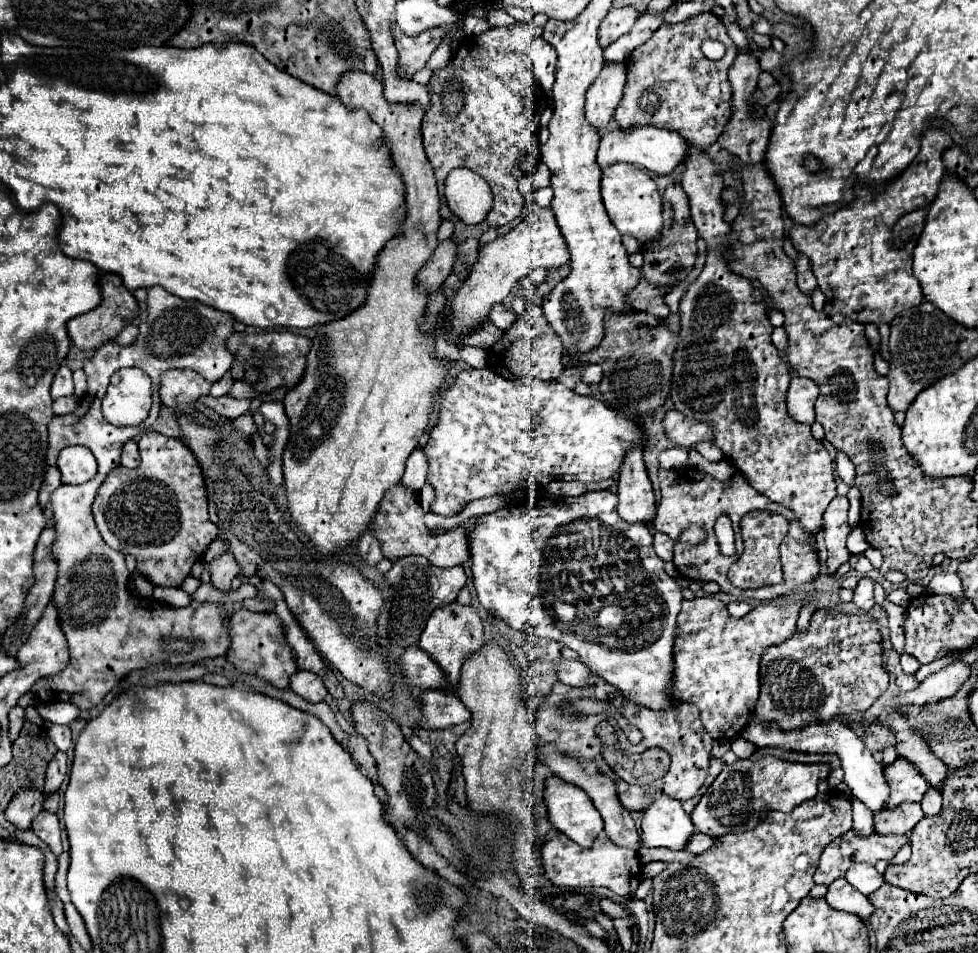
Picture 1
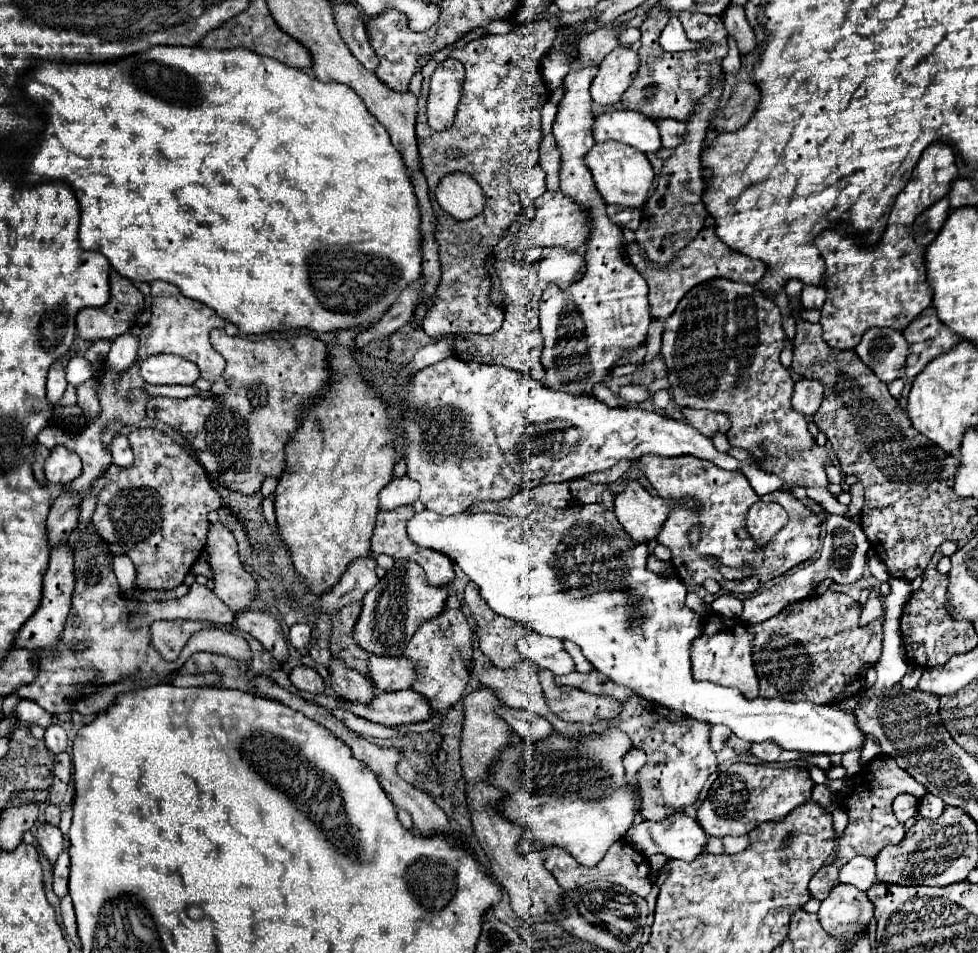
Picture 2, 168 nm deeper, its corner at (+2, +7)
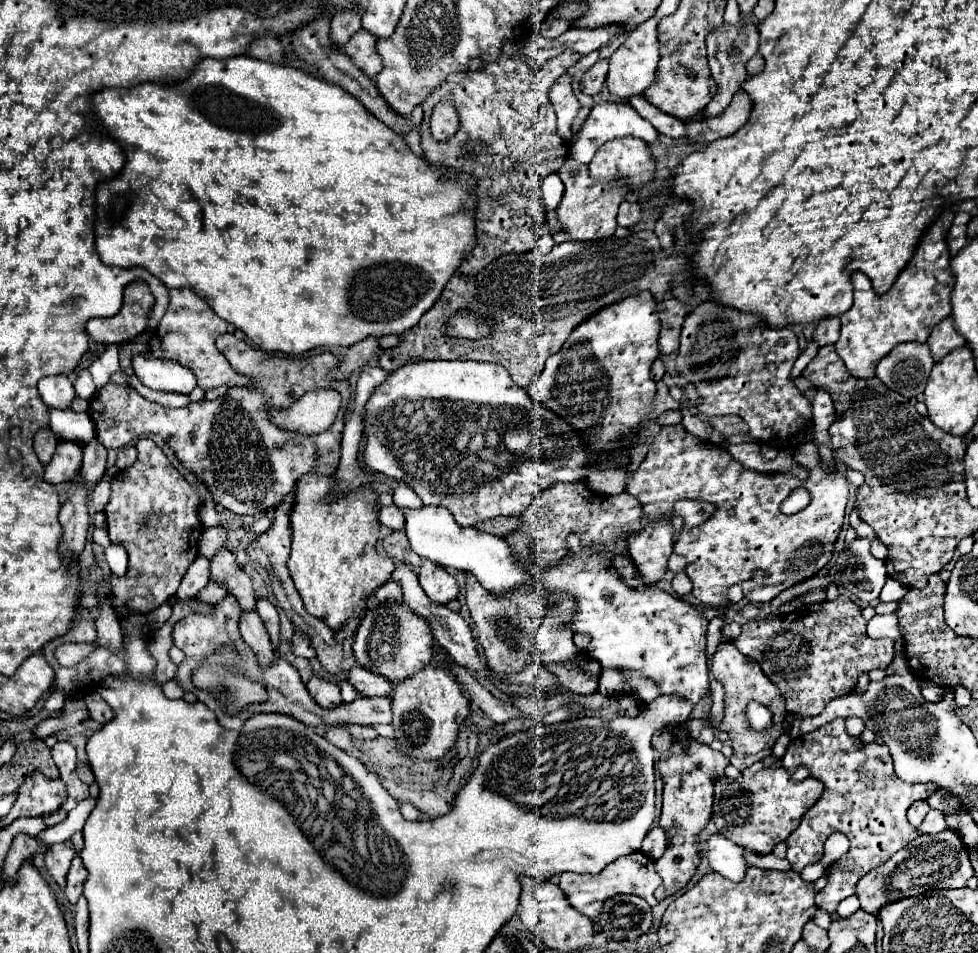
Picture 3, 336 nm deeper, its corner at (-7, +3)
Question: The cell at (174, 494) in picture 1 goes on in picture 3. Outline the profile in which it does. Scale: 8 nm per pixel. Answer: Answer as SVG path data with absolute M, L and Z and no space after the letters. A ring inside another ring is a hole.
M140 439L136 443L138 457L134 465L122 469L116 473L112 481L112 495L110 501L104 507L106 515L106 529L110 535L110 541L114 545L122 545L128 551L128 571L122 577L116 577L114 573L108 575L110 583L110 595L112 595L112 607L118 617L124 617L128 611L132 613L150 613L162 603L166 603L178 589L188 565L198 557L198 539L204 531L200 517L198 517L198 505L200 495L194 485L190 485L166 459L162 449L152 439Z

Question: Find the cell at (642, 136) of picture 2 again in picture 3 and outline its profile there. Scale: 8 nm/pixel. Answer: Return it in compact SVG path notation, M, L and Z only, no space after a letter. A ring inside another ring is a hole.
M600 101L592 107L590 115L586 117L586 121L582 123L580 131L572 137L572 147L570 147L570 157L580 161L580 163L590 163L592 155L596 153L596 149L600 145L604 145L606 141L612 141L612 139L618 139L618 137L640 137L644 139L648 145L656 143L658 139L658 131L652 127L652 123L648 123L646 119L642 119L628 103L616 103L616 101Z

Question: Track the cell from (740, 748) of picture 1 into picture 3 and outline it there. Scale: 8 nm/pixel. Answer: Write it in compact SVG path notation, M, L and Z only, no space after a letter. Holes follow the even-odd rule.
M844 719L828 723L824 729L816 729L808 735L794 739L782 757L782 765L788 771L808 767L810 777L824 783L824 797L814 809L814 817L804 817L800 829L786 841L788 861L792 865L794 843L824 843L830 833L840 831L850 839L850 851L838 861L828 865L828 883L824 891L816 895L816 905L828 913L836 911L838 903L856 893L856 883L868 871L884 865L896 851L904 849L918 837L918 831L908 823L906 811L918 799L928 799L936 785L908 785L900 781L892 769L892 759L868 759L868 747L862 751L858 737L846 733Z

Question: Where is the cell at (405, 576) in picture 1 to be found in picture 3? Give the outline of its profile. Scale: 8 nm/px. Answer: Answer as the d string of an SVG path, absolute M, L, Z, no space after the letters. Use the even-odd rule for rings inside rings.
M382 603L378 609L368 609L354 635L354 657L360 667L392 681L400 683L416 675L432 659L432 635L428 625L414 617L410 609L398 603Z

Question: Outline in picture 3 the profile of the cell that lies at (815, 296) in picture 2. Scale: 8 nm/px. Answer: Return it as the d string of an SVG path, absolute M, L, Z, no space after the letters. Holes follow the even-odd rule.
M840 319L822 321L822 323L816 325L816 329L814 329L814 341L818 343L818 347L836 345L838 337L840 337Z

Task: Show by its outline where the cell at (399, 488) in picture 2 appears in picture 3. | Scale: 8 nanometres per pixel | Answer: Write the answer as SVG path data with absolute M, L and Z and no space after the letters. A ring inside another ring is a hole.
M390 505L390 507L384 507L380 511L380 523L392 531L402 531L404 529L404 513L400 507L396 505Z

